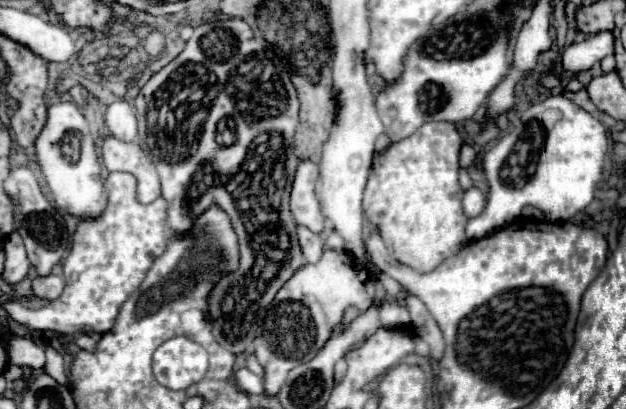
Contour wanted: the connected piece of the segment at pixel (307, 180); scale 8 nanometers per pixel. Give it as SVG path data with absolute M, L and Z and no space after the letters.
M300 160L292 194L290 194L290 210L298 224L310 228L312 232L322 232L326 228L326 220L320 214L320 202L314 194L318 180L318 164L312 160Z

